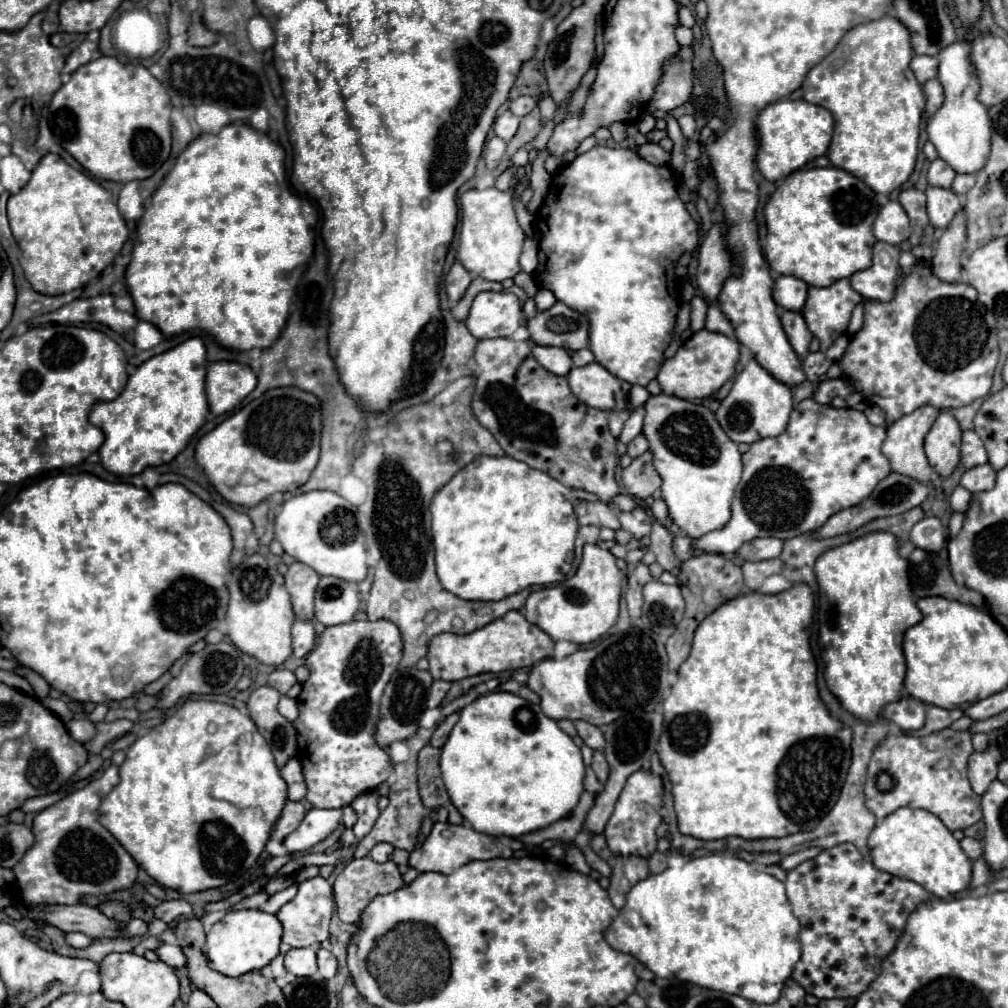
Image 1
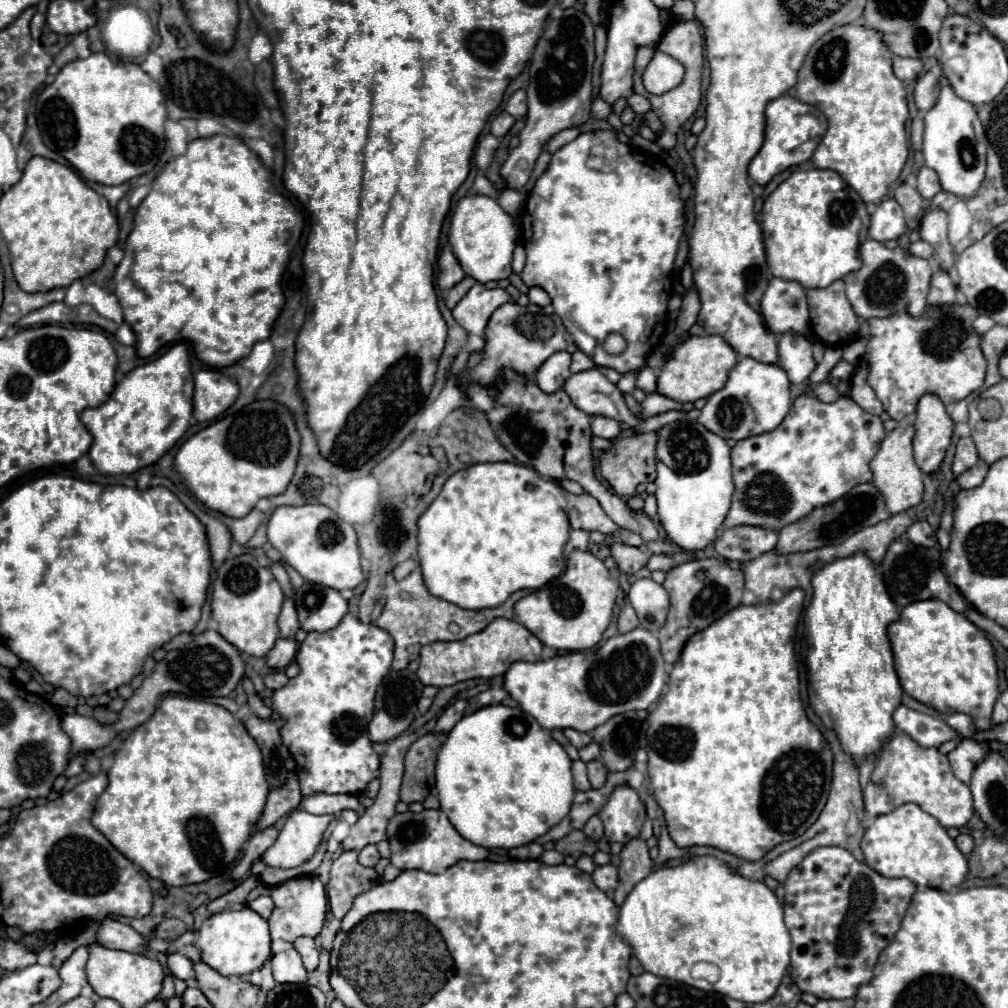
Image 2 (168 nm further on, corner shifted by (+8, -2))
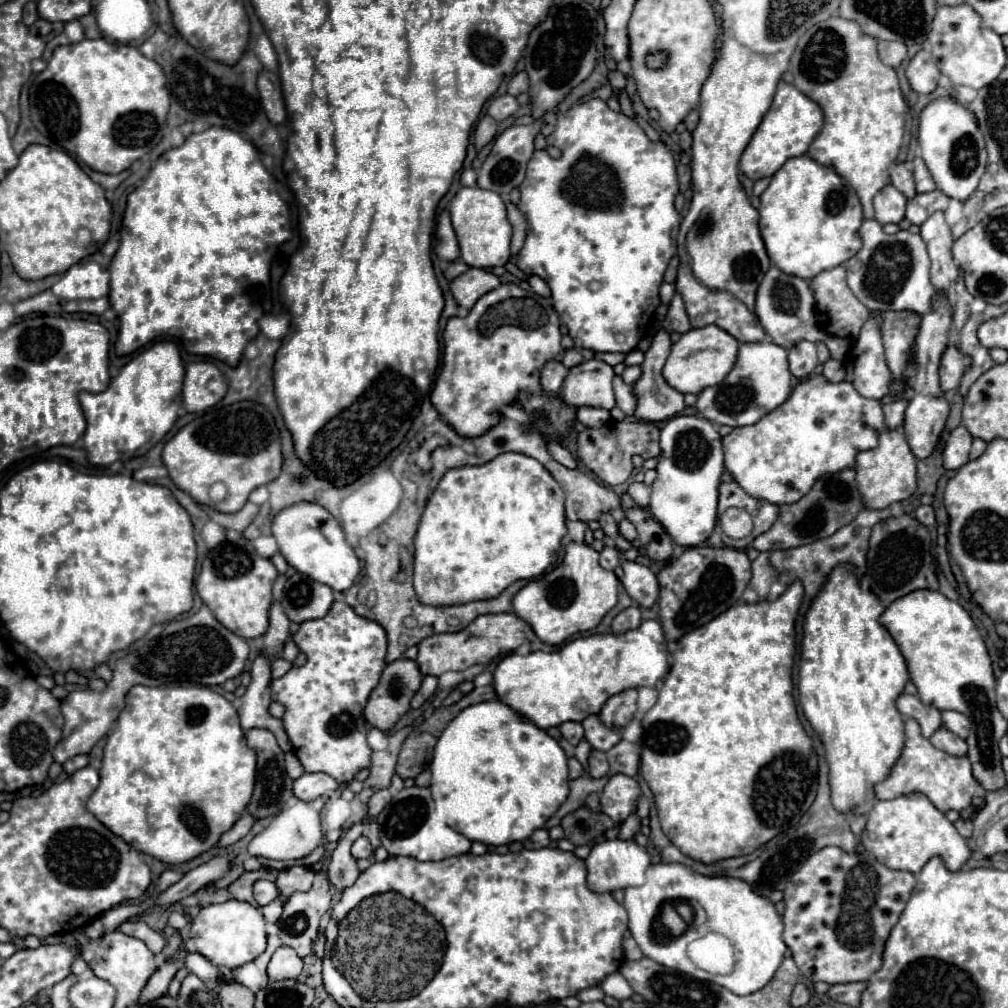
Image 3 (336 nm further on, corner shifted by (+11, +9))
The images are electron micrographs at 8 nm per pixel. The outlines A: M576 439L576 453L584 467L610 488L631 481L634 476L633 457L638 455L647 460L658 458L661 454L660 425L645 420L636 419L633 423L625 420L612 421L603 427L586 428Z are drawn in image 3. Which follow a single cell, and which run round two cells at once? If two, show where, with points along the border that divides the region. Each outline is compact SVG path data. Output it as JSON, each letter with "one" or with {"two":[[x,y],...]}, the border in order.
{"A":"one"}

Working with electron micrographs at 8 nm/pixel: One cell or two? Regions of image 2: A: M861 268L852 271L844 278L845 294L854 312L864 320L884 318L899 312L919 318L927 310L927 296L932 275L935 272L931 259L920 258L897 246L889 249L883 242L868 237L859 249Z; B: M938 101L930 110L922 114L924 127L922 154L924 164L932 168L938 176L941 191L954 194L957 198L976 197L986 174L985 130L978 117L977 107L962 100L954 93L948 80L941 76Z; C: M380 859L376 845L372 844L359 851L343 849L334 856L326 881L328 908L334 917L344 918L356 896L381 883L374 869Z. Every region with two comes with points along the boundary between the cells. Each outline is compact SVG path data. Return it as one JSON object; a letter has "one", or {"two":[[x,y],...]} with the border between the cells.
{"A":"one","B":"one","C":{"two":[[358,851],[357,861],[362,865],[373,867]]}}

